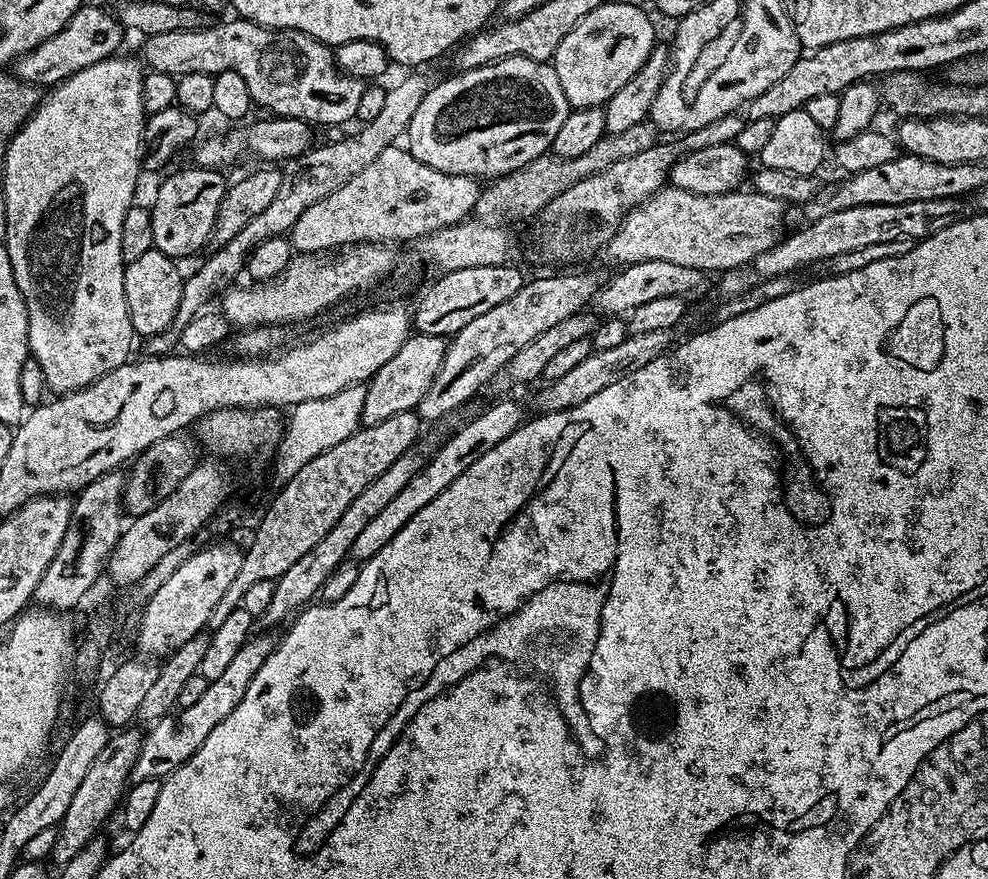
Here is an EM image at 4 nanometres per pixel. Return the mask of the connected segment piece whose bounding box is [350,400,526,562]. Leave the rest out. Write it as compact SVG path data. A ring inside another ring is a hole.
M500 400L462 425L441 448L439 445L428 456L422 468L414 474L414 478L411 478L410 482L402 487L402 490L398 491L398 494L363 527L362 534L354 539L351 559L363 562L378 554L378 550L382 550L382 546L386 546L386 542L390 542L390 538L394 538L394 534L398 534L398 530L402 530L402 526L406 526L406 522L410 522L410 518L414 518L418 510L422 510L422 506L430 506L430 502L434 502L434 498L438 498L438 494L442 494L446 486L462 478L462 474L466 474L466 470L470 470L470 466L474 466L474 462L482 458L482 454L494 450L498 442L502 442L512 431L525 423L525 420L524 408L518 401Z

